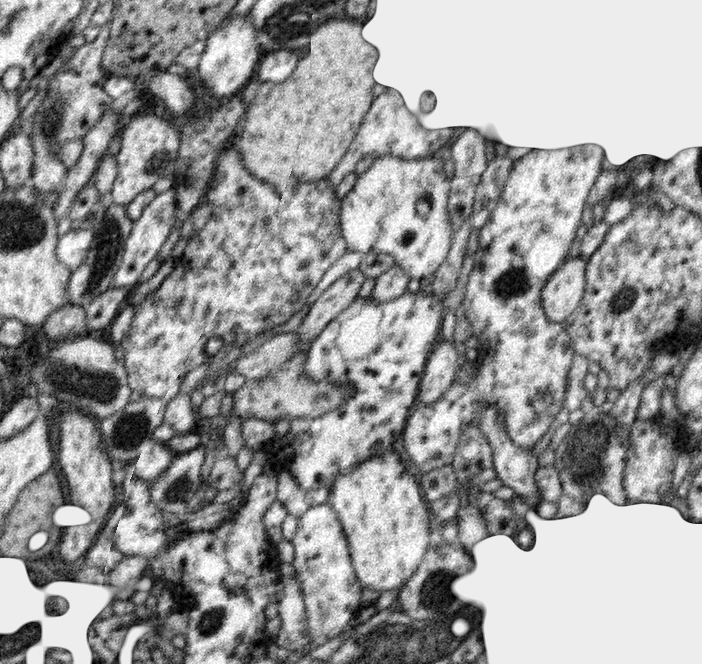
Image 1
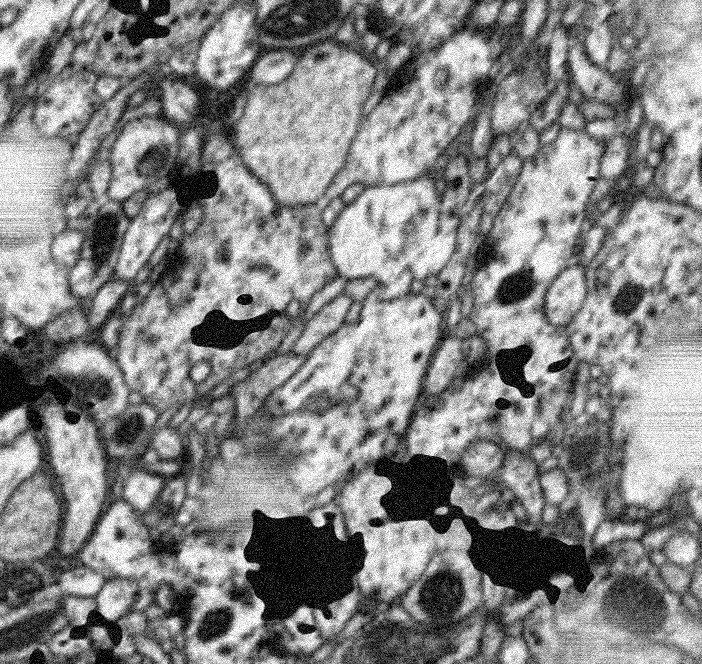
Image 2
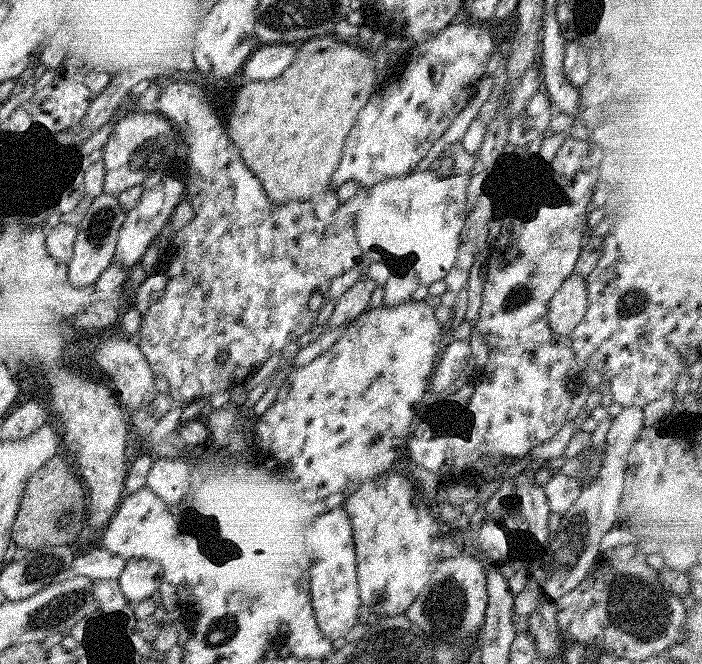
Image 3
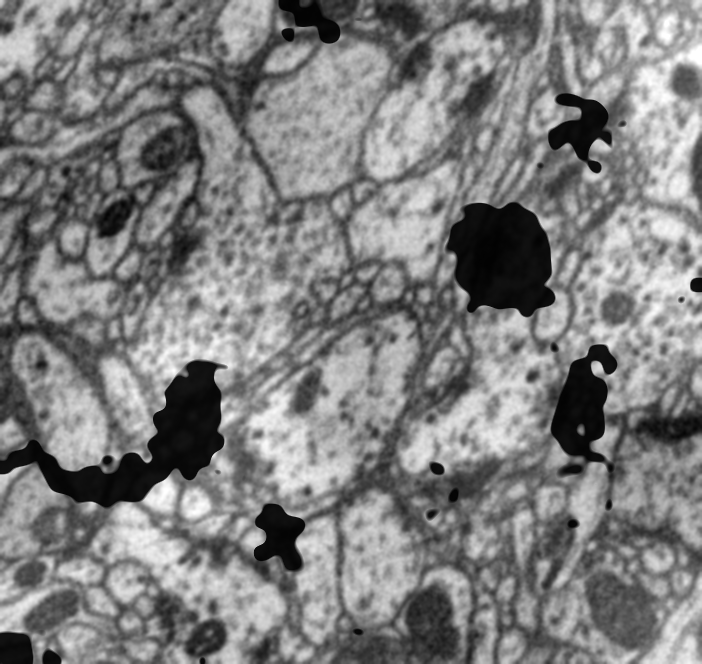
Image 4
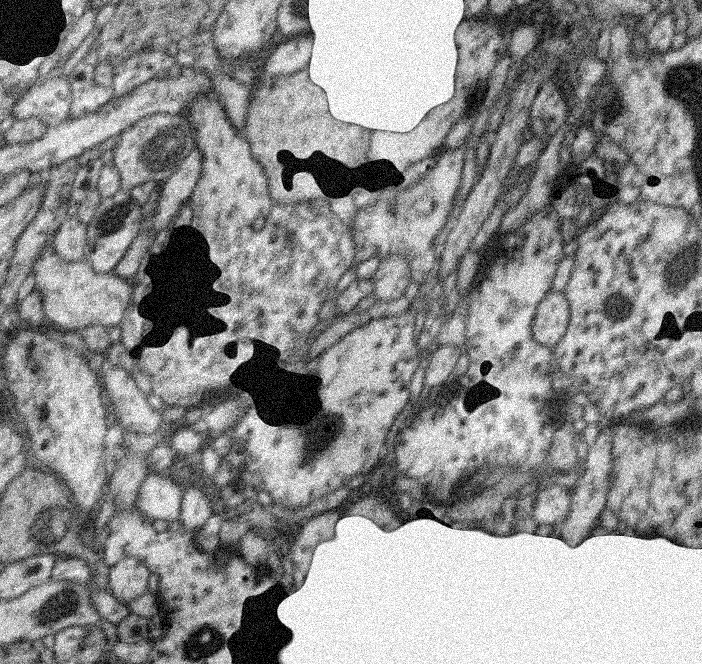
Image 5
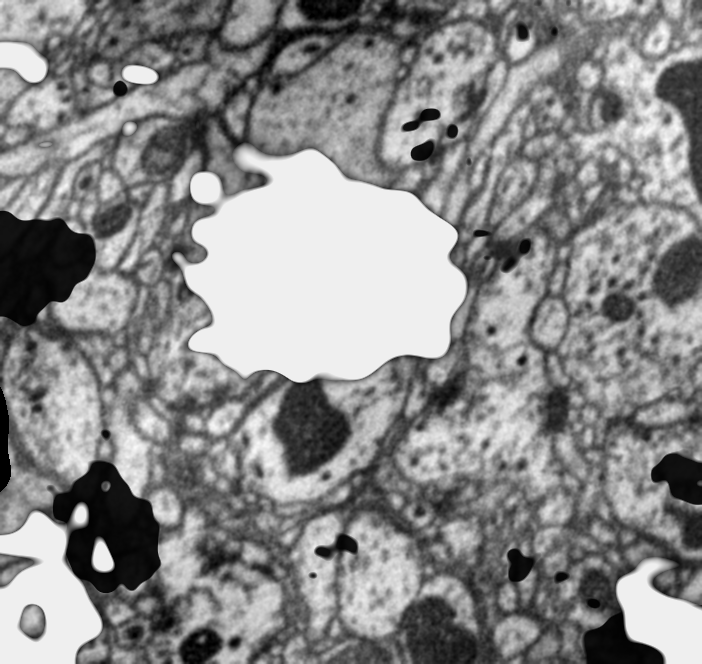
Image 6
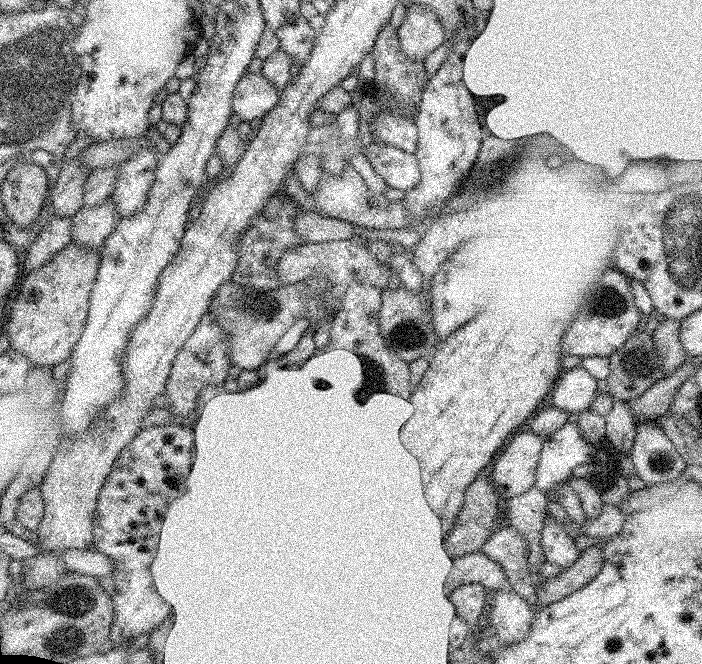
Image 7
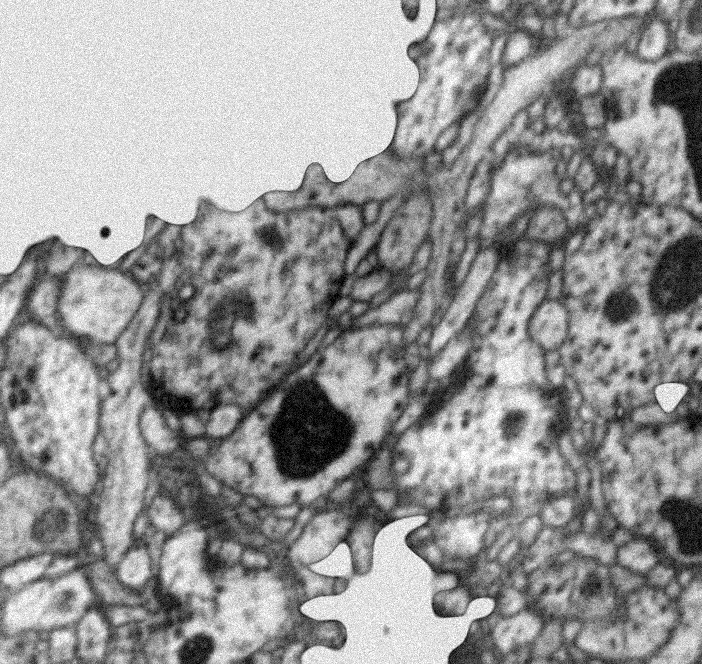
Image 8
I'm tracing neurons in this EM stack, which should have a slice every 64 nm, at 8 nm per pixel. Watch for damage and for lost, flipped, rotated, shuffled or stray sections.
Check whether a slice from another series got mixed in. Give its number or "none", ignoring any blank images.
7

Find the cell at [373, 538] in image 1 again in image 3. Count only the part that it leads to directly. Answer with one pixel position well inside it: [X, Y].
[397, 546]

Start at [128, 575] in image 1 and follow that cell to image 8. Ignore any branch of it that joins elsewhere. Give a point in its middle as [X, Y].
[134, 571]

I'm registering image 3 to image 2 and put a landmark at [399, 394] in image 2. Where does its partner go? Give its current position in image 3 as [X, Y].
[404, 399]

